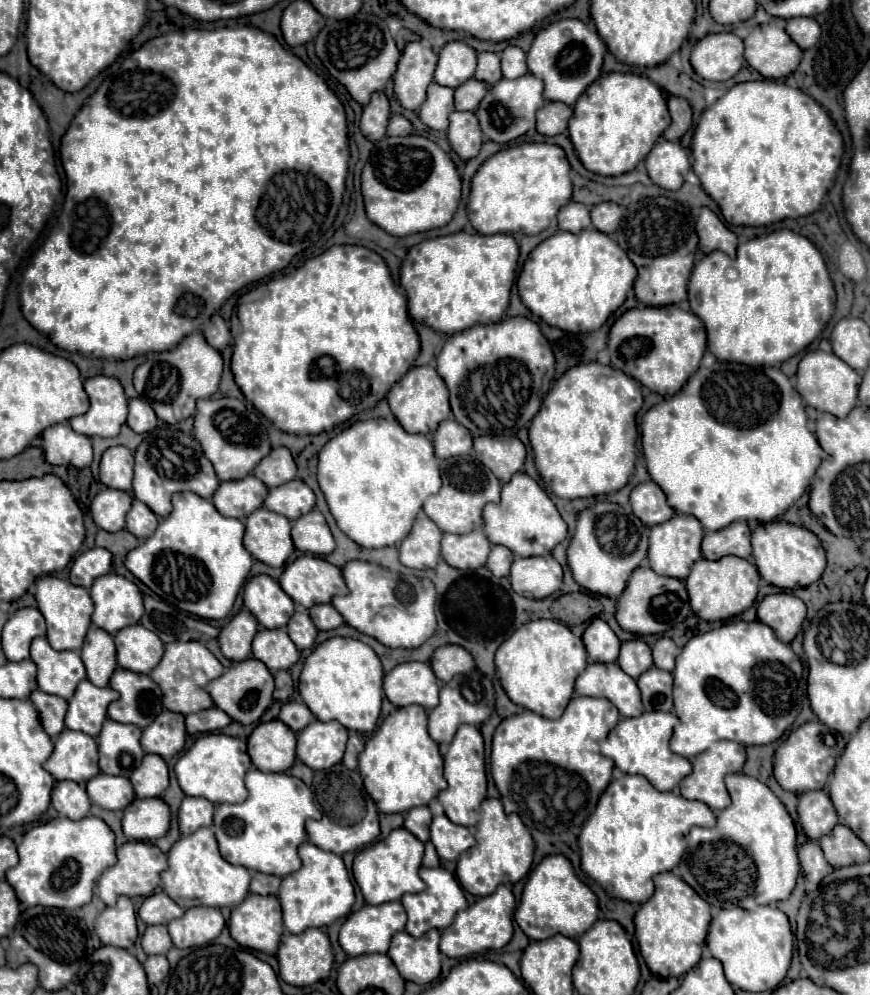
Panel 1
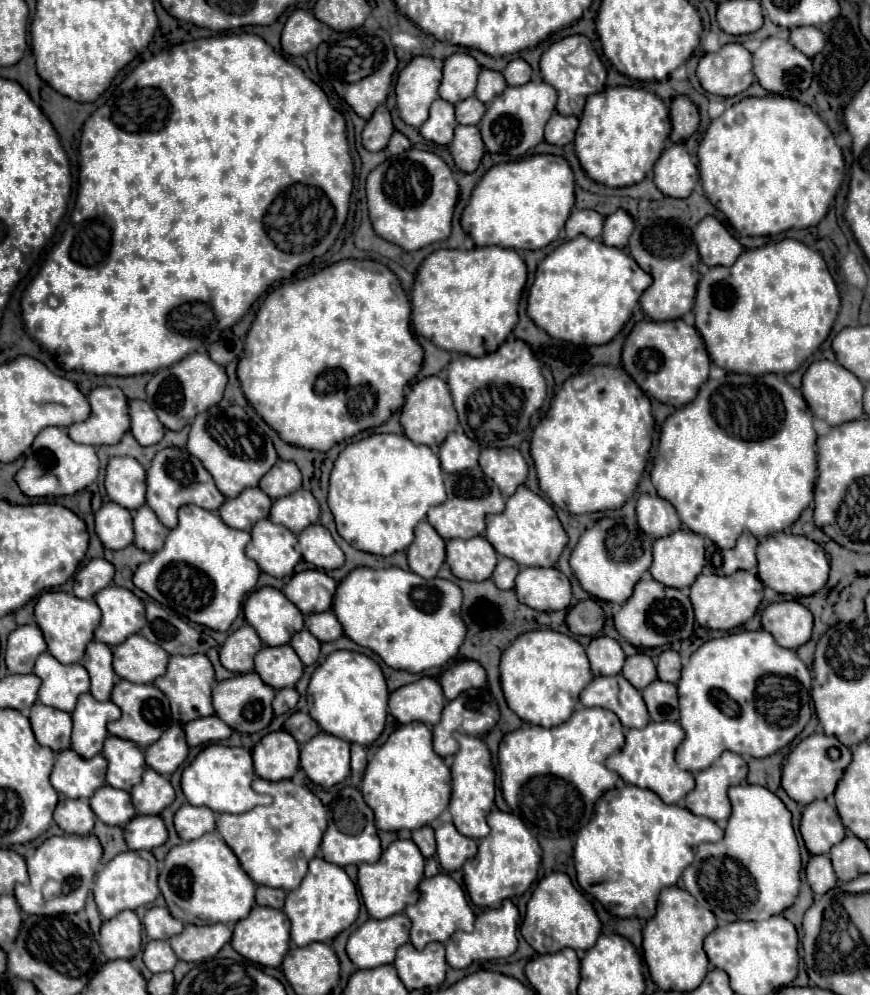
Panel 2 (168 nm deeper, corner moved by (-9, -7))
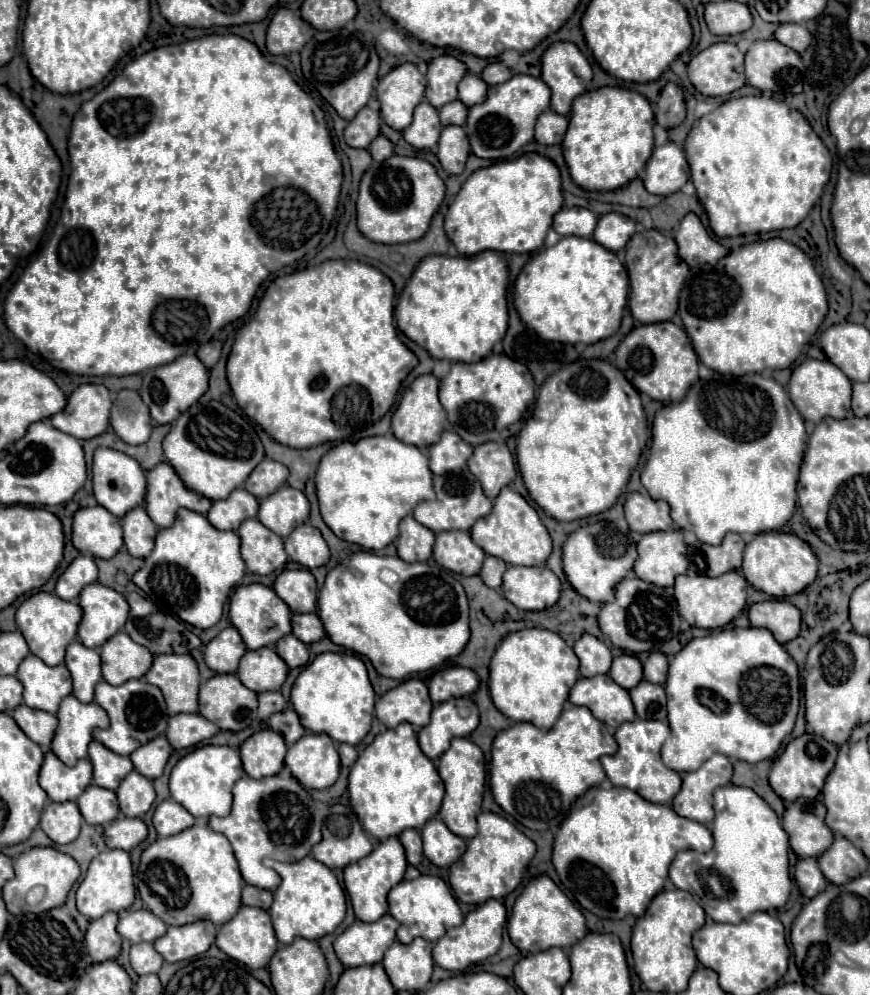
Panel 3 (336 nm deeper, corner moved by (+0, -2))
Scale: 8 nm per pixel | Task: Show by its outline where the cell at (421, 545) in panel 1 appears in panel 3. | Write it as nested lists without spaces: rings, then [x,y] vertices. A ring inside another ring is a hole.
[[[407,515],[399,525],[399,541],[397,541],[397,553],[405,563],[425,563],[431,557],[435,535],[415,521],[413,515]]]

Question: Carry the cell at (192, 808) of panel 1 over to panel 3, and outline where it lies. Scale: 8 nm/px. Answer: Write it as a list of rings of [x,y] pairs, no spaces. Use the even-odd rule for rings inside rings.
[[[167,799],[163,801],[153,815],[153,825],[159,833],[159,837],[169,837],[169,835],[177,835],[179,831],[191,827],[195,823],[195,817],[177,801]]]

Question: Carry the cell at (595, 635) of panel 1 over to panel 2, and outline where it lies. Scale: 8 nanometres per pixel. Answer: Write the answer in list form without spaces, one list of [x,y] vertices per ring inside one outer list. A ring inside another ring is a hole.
[[[608,636],[594,638],[586,648],[590,668],[594,676],[614,676],[620,674],[626,654],[620,644]]]

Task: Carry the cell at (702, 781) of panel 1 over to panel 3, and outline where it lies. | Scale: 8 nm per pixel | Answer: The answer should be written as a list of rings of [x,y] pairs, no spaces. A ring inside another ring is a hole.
[[[713,755],[699,769],[683,775],[683,787],[673,799],[673,809],[687,819],[703,825],[711,823],[713,811],[713,789],[729,785],[733,765],[725,755]]]

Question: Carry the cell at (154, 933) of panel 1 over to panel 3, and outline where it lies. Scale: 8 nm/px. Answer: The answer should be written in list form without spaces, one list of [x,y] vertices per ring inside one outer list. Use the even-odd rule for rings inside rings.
[[[137,943],[131,947],[129,953],[131,967],[135,969],[137,975],[147,975],[147,973],[159,973],[163,965],[163,957],[155,951],[151,943]]]

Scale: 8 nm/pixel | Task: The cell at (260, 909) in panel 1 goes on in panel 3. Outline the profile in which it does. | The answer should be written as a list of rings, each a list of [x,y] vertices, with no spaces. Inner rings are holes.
[[[243,905],[233,919],[229,919],[227,923],[221,925],[215,943],[231,959],[235,959],[239,963],[245,963],[251,969],[267,967],[271,955],[277,951],[277,937],[275,937],[275,931],[273,931],[273,923],[271,923],[269,913],[265,909],[247,907],[247,905]]]

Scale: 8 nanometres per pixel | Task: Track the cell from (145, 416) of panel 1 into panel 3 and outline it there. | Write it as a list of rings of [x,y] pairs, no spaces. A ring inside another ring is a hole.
[[[119,391],[113,399],[111,427],[129,445],[141,445],[149,439],[153,431],[153,421],[149,417],[147,405],[137,391]]]

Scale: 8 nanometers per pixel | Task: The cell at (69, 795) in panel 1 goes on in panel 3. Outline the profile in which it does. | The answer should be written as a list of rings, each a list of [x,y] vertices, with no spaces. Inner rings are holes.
[[[47,803],[41,813],[41,827],[53,839],[53,843],[71,843],[79,835],[83,815],[77,803]]]

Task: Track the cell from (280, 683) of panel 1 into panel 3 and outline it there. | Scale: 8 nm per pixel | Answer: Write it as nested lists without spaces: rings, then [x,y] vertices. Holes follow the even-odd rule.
[[[265,691],[259,695],[259,719],[269,719],[273,713],[283,711],[285,699],[281,691]]]

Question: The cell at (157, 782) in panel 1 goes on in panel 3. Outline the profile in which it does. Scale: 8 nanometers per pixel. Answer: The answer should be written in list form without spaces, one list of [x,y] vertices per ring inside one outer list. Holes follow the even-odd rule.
[[[131,771],[131,775],[127,775],[119,785],[117,799],[125,817],[143,817],[155,801],[153,781],[137,771]]]

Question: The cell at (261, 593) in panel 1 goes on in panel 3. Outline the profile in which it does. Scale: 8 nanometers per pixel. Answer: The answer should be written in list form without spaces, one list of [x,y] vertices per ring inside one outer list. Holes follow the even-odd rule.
[[[261,583],[241,585],[235,589],[229,601],[229,619],[239,629],[247,649],[259,649],[259,647],[271,647],[275,645],[283,635],[291,633],[291,609],[271,587],[265,587]]]

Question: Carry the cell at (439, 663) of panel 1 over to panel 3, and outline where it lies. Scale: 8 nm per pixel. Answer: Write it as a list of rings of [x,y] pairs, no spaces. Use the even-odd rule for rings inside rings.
[[[459,665],[445,667],[429,679],[429,695],[435,703],[447,701],[449,697],[463,697],[475,693],[479,679],[475,671]]]

